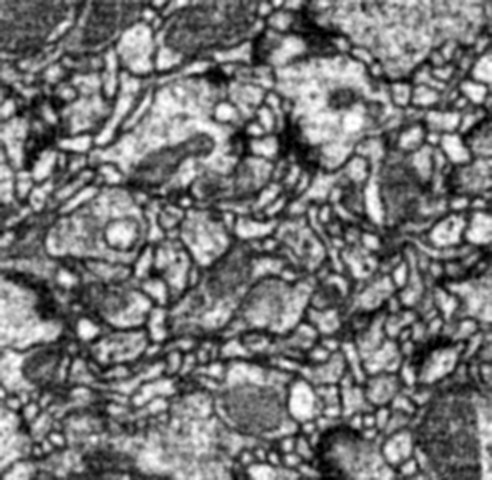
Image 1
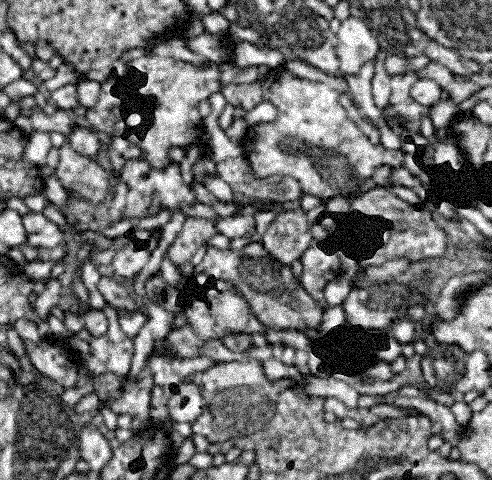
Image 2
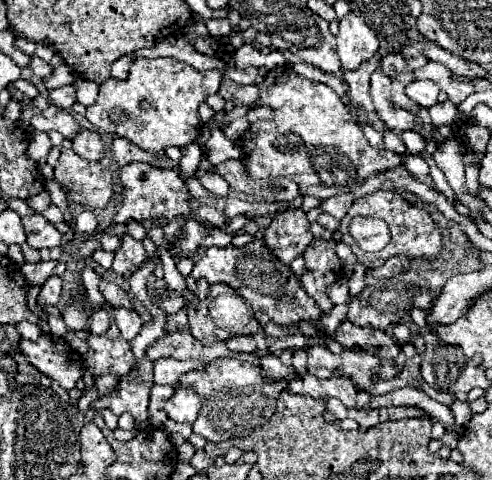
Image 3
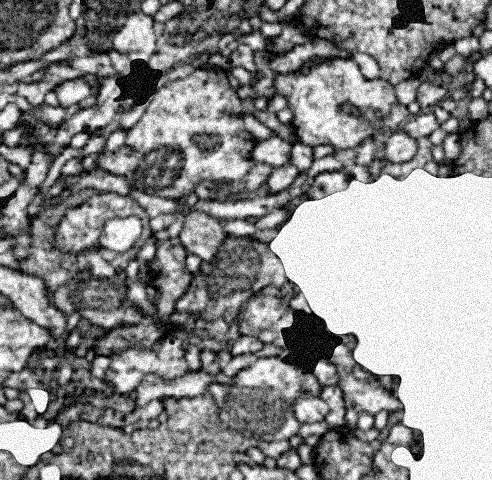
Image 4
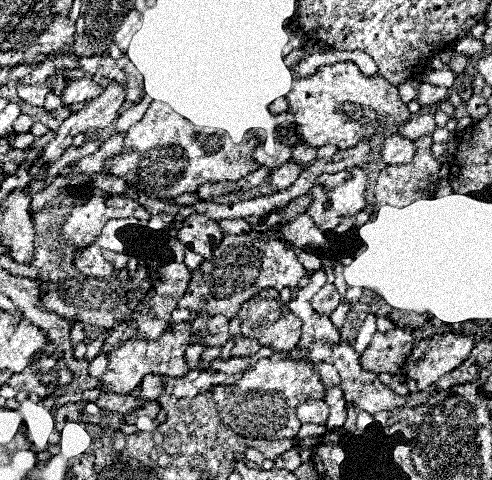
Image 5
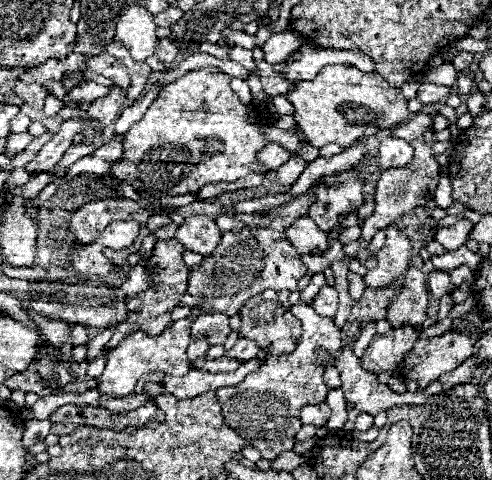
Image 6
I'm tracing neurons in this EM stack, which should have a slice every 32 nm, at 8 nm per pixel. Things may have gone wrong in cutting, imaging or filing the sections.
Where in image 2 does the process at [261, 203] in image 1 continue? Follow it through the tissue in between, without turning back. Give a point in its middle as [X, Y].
[213, 184]

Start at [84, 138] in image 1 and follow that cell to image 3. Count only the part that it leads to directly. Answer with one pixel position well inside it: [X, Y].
[413, 145]

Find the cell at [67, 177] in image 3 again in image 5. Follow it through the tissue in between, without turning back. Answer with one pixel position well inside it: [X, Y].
[399, 189]

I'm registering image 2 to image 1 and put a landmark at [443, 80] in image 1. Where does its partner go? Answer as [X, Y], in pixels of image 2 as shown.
[48, 80]

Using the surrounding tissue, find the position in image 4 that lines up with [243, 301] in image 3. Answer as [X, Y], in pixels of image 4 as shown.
[248, 301]

